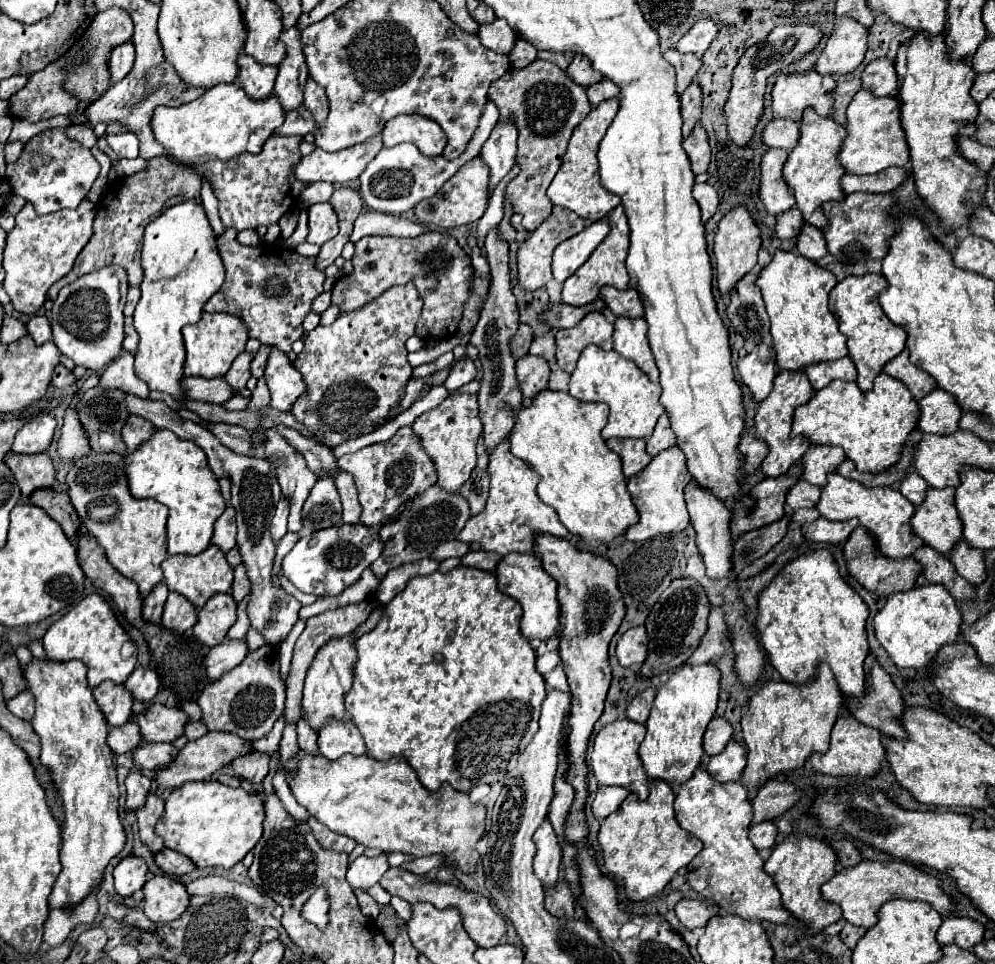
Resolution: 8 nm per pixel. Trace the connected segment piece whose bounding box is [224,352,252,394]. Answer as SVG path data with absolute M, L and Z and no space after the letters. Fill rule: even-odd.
M242 352L242 354L234 360L234 364L232 364L232 368L228 370L228 374L224 376L224 380L230 384L230 388L232 388L234 394L238 394L240 390L246 388L246 382L248 382L248 378L250 378L250 368L248 368L250 362L252 362L252 354Z

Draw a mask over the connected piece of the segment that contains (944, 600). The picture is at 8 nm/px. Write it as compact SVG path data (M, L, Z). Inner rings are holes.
M924 584L890 594L884 608L874 616L874 632L898 668L926 668L942 644L958 640L960 622L958 606L948 590L942 584Z

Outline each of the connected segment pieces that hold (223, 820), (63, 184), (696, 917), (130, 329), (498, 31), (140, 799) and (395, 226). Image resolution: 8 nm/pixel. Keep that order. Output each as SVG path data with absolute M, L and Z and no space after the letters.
M218 780L186 782L166 798L164 816L156 826L156 834L164 838L166 848L154 856L156 864L168 876L188 874L196 870L196 866L232 868L262 838L264 816L264 800L260 792L250 794L244 788L230 788Z
M52 128L36 134L26 142L20 160L8 164L6 168L6 182L10 184L14 194L32 202L36 212L42 216L58 212L62 208L76 208L90 192L94 180L98 178L98 172L100 166L90 148L78 144L76 140L70 140L60 128Z
M680 900L676 904L676 916L688 930L706 926L706 922L716 914L718 906L706 900Z
M126 318L126 326L124 326L124 332L126 332L126 338L124 338L124 348L128 352L136 352L138 348L138 332L132 324L132 318Z
M496 18L490 24L480 24L478 36L484 46L492 48L494 52L504 52L504 54L508 54L512 50L512 44L516 42L516 34L508 26L508 22L500 18Z
M130 770L128 778L126 778L126 790L128 790L128 798L126 798L126 810L128 812L136 812L138 808L144 806L146 796L150 792L152 780L142 776L140 770Z
M366 212L360 214L358 220L354 222L354 230L350 240L358 242L362 236L402 236L402 238L414 238L418 234L424 234L426 226L402 218L402 216L392 216L384 212Z

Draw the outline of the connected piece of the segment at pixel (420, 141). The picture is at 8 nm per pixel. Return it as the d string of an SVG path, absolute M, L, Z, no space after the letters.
M402 114L388 120L382 130L382 142L384 148L392 148L402 142L412 142L422 154L440 156L446 144L446 136L434 120L428 120L418 114Z

